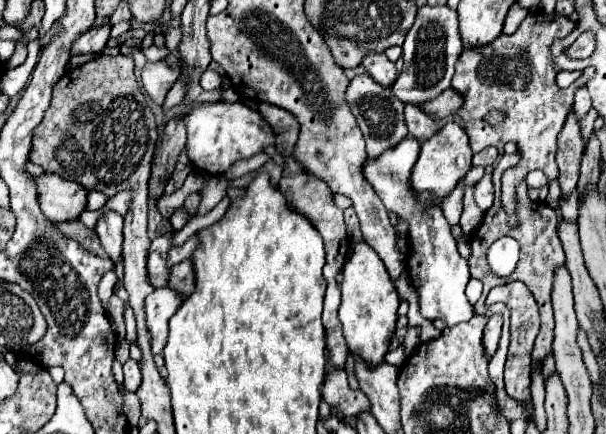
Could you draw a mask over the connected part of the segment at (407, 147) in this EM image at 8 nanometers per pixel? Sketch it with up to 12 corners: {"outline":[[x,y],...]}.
{"outline":[[412,136],[368,160],[386,210],[408,220],[422,316],[470,320],[468,262],[440,206],[410,190]]}

